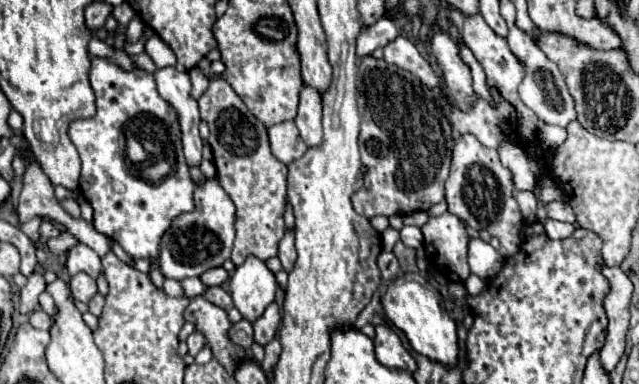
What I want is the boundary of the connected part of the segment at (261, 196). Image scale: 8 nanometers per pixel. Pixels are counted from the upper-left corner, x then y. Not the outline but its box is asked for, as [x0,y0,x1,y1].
[198,79,288,265]

